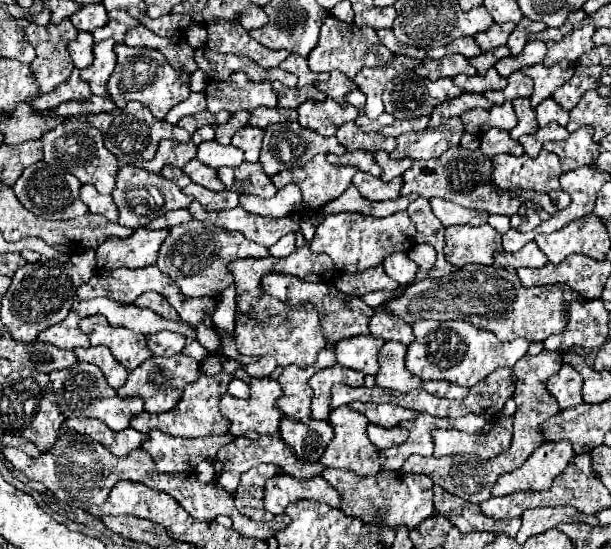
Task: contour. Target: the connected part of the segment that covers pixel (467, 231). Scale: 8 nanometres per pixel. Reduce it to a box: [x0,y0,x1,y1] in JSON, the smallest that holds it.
[445,225,503,267]

